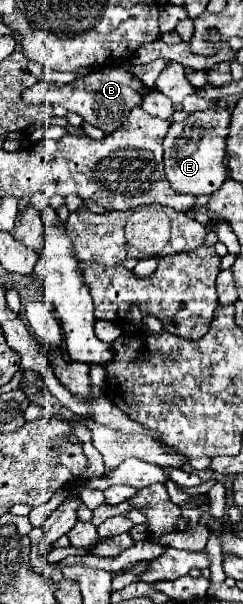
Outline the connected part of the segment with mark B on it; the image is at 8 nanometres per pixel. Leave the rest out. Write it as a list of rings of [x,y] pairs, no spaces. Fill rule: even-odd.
[[[107,66],[103,70],[91,72],[83,78],[77,78],[71,84],[51,84],[45,80],[39,80],[31,88],[23,90],[23,102],[25,104],[61,104],[71,112],[77,112],[85,122],[91,122],[93,126],[101,128],[105,134],[111,130],[117,130],[121,122],[127,118],[131,108],[143,102],[143,94],[147,94],[149,88],[145,88],[133,74],[129,74],[123,68]]]

